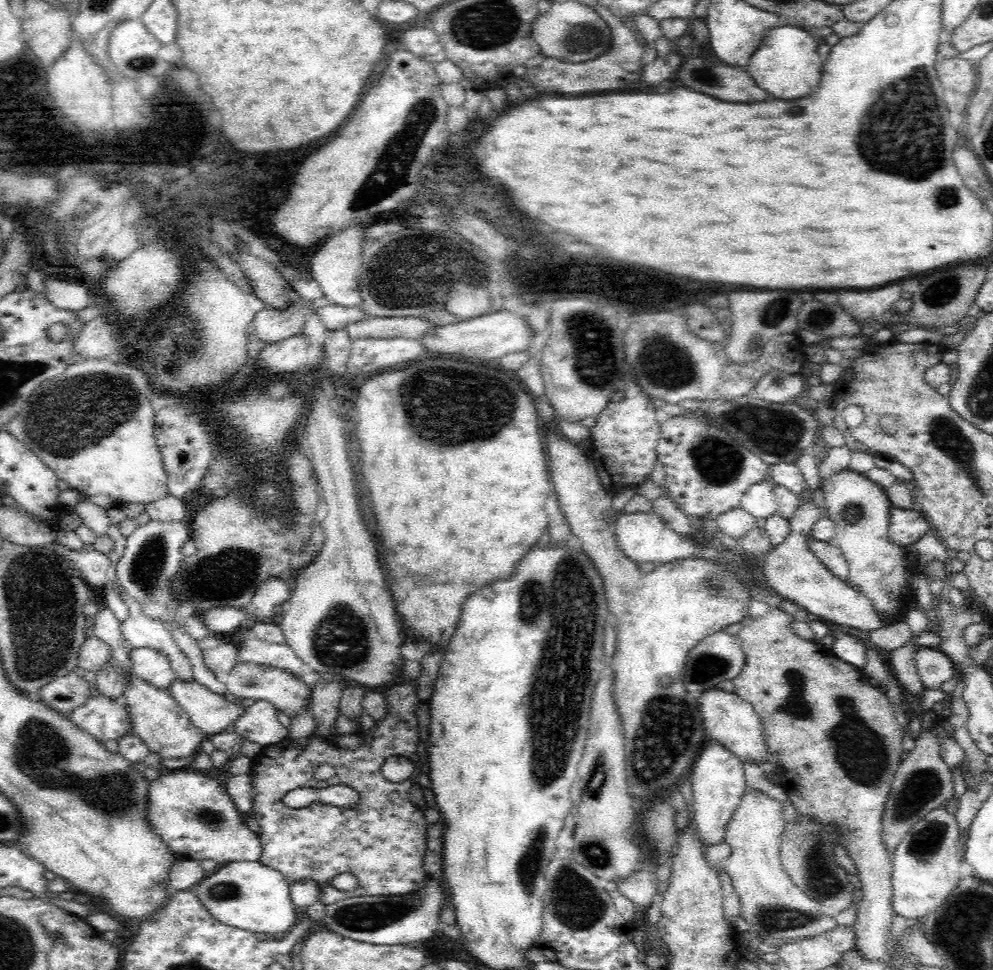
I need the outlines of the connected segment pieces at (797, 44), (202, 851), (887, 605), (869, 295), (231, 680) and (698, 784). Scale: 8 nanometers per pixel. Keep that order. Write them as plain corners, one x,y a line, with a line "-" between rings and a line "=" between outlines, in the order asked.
782,24
772,28
768,30
766,38
763,38
760,48
750,58
748,72
762,90
768,90
776,98
788,100
812,94
812,90
816,90
820,82
820,74
823,71
822,58
816,51
820,42
800,26
=
246,755
234,756
226,772
200,773
194,768
164,771
151,781
148,789
148,825
168,849
178,858
198,862
212,859
223,866
234,861
260,861
260,836
246,825
246,817
238,811
228,794
226,781
230,775
251,772
253,759
=
842,470
823,480
826,516
835,522
832,543
838,546
849,566
848,584
867,596
876,613
886,621
909,612
912,580
917,572
908,569
906,547
896,545
888,537
891,502
887,489
852,470
=
890,284
876,290
864,292
842,292
837,298
837,304
858,323
864,323
868,318
876,318
892,309
892,304
899,300
900,286
=
245,662
245,663
236,663
236,666
232,667
232,670
226,674
225,684
227,686
227,690
235,696
235,698
239,700
243,700
245,698
253,698
255,700
267,700
271,702
276,709
281,712
287,714
290,718
294,715
297,715
300,711
307,709
307,706
311,706
311,688
306,682
303,682
300,677
296,677
296,675
292,675
292,673
288,673
288,671
284,671
282,668
278,667
270,667
263,665
260,667
259,663
255,662
=
715,740
704,744
700,756
694,760
691,772
691,786
694,797
694,824
698,837
704,845
719,845
724,842
725,831
734,812
740,807
746,788
743,762

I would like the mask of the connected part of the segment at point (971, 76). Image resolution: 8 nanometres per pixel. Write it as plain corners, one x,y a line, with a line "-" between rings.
945,58
938,64
938,76
946,88
954,88
962,94
972,94
976,86
976,65
968,59

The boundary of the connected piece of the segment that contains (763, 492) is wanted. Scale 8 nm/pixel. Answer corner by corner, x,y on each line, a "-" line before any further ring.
765,481
752,484
741,498
741,507
754,518
770,518
778,510
773,483

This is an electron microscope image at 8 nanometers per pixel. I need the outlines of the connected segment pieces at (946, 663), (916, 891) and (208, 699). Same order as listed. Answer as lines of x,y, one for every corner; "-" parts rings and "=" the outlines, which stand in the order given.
920,646
915,665
925,689
938,690
944,682
958,677
954,661
938,648
=
948,800
943,806
932,810
921,822
909,831
891,856
893,862
892,908
895,914
915,922
936,910
944,898
958,886
960,866
959,857
960,826
956,815
948,811
=
175,678
167,690
186,711
192,724
207,735
221,733
246,710
240,702
226,701
225,697
195,680
184,682

